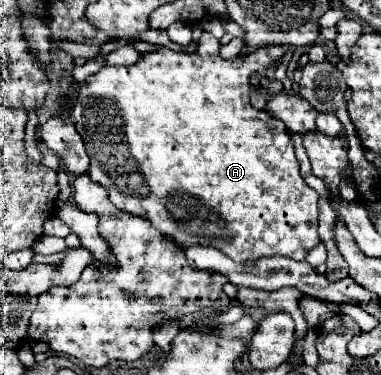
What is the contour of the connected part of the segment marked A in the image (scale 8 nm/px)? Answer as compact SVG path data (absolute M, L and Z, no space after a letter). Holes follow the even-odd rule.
M203 33L195 53L177 53L177 51L171 51L169 47L161 47L159 51L143 53L141 59L131 67L103 67L99 73L91 75L87 79L87 83L81 87L79 99L71 111L71 121L77 127L79 135L83 137L87 155L91 159L89 177L107 189L109 199L113 201L115 207L119 207L121 211L129 211L131 215L141 215L143 219L149 219L153 223L153 227L157 227L157 231L171 237L181 247L189 247L189 245L215 247L237 263L255 263L261 257L273 257L273 255L303 261L307 257L307 253L315 245L321 243L319 233L317 233L317 225L319 225L317 223L317 193L311 187L307 187L307 183L299 175L299 161L295 157L291 133L287 131L285 123L281 123L279 119L273 119L273 115L269 115L267 111L253 109L249 103L251 73L267 77L266 71L269 67L281 65L281 59L283 59L287 47L277 47L277 45L261 47L261 49L255 49L253 53L249 53L245 59L229 59L229 61L219 57L219 47L221 47L221 43L211 33ZM119 131L125 133L123 139L121 139L121 135L111 135L111 133L119 133Z

